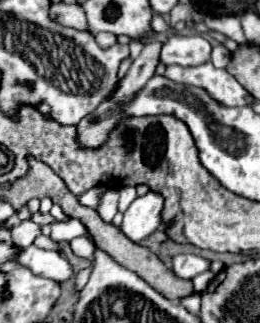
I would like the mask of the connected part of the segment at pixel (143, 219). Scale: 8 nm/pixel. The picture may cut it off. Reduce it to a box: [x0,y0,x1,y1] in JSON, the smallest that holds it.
[121,191,163,243]

